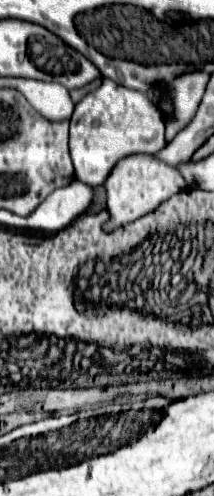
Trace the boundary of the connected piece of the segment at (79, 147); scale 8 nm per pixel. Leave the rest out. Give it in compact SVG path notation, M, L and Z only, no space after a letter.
M110 79L102 81L102 87L86 95L76 107L70 119L70 157L74 163L76 179L90 187L102 185L110 169L130 153L160 153L164 149L164 117L160 109L160 89L150 89L148 97L140 91L132 91L116 85Z

